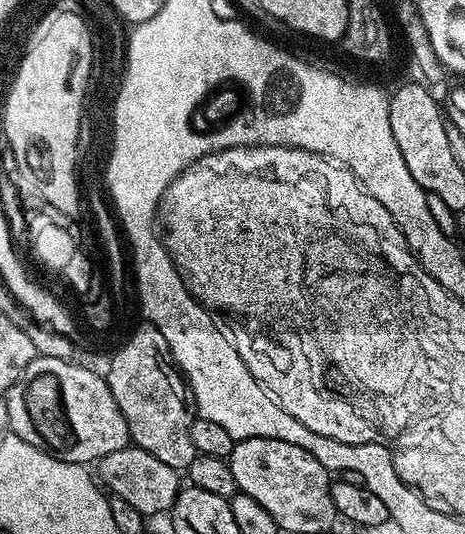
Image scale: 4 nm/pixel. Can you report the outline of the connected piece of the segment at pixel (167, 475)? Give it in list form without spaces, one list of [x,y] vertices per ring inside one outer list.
[[[131,444],[118,448],[118,452],[110,452],[110,456],[95,463],[94,474],[99,485],[111,497],[126,500],[126,504],[138,508],[138,512],[145,516],[160,514],[163,510],[164,513],[171,511],[182,489],[178,471],[170,468],[170,464],[162,464],[162,460],[150,456],[150,452]]]

